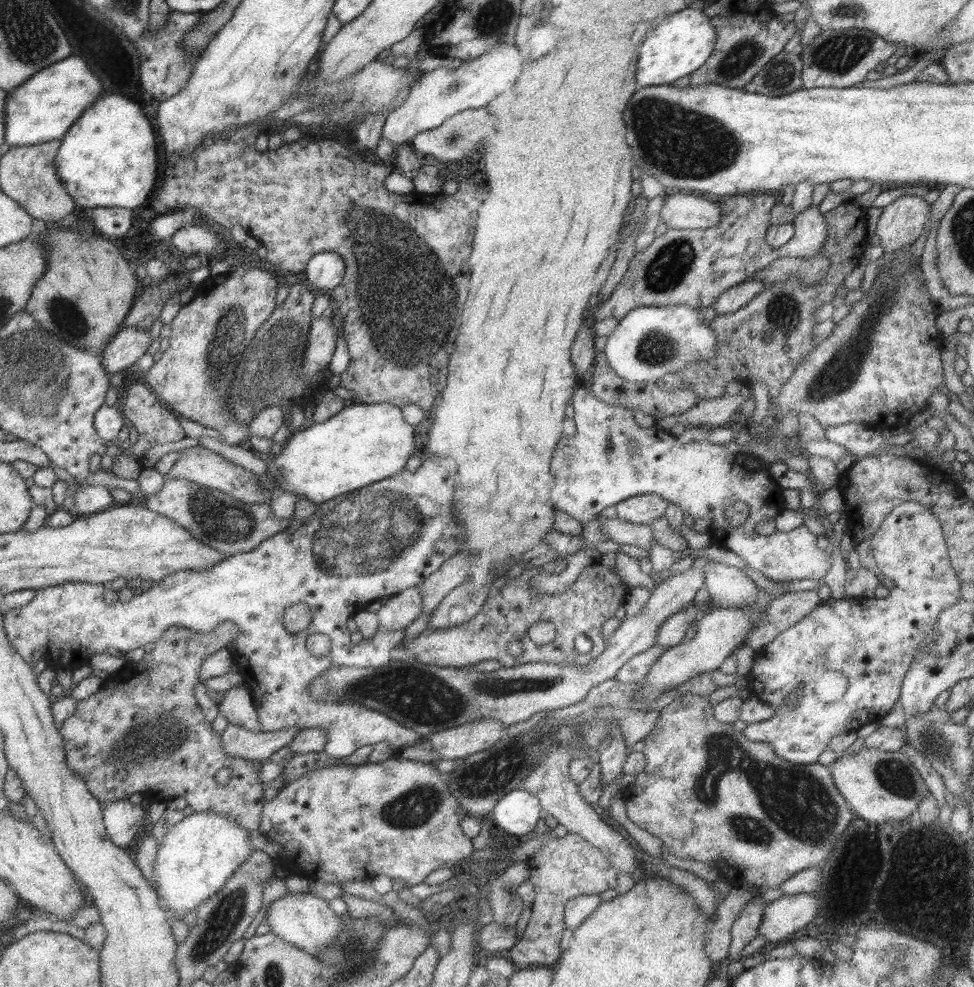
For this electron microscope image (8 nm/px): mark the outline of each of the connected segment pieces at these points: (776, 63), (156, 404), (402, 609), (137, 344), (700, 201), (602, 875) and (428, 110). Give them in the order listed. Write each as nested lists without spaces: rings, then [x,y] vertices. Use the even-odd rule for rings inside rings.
[[[795,50],[788,54],[779,53],[765,63],[748,84],[741,90],[744,92],[763,94],[765,96],[783,96],[802,89],[802,62]]]
[[[134,383],[129,386],[121,412],[124,420],[131,422],[133,428],[137,431],[137,440],[126,450],[121,449],[121,452],[124,452],[123,455],[125,456],[132,455],[139,462],[140,456],[151,444],[175,442],[185,437],[183,429],[179,426],[179,421],[172,415],[173,412],[155,396],[155,393],[145,383]]]
[[[415,586],[403,589],[374,606],[377,613],[377,630],[389,632],[408,627],[420,614],[422,596]]]
[[[136,326],[119,329],[100,352],[101,366],[108,378],[131,366],[143,354],[151,342],[149,329],[139,330]]]
[[[671,191],[664,194],[658,215],[667,229],[704,229],[719,220],[720,210],[716,203],[698,194]]]
[[[538,819],[536,827],[533,831],[533,836],[541,837],[544,842],[527,860],[529,865],[528,879],[534,886],[535,896],[530,906],[530,917],[525,926],[521,938],[504,953],[511,963],[517,968],[545,968],[553,967],[561,954],[559,949],[559,940],[561,940],[561,932],[565,930],[564,910],[566,902],[575,896],[600,894],[608,888],[615,886],[616,870],[609,864],[609,861],[602,855],[602,852],[595,847],[592,847],[582,836],[575,833],[565,833],[561,838],[552,839],[547,835],[551,828],[547,827],[544,819]]]
[[[499,44],[487,50],[483,56],[471,60],[461,61],[457,68],[435,68],[431,72],[419,75],[419,80],[409,88],[409,93],[404,96],[401,104],[387,114],[382,126],[380,138],[391,142],[395,147],[397,144],[410,144],[411,138],[417,133],[431,130],[439,126],[445,119],[465,109],[476,109],[489,104],[495,96],[501,92],[507,92],[511,84],[517,80],[521,72],[521,56],[513,44]]]

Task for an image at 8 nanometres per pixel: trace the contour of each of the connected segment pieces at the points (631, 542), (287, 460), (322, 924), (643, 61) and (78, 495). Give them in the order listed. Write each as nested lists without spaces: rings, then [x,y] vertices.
[[[601,514],[594,516],[593,520],[601,523],[606,538],[616,543],[627,544],[632,548],[641,548],[649,552],[650,544],[655,541],[652,539],[651,526],[639,525],[623,522],[619,518],[605,518]]]
[[[357,403],[343,407],[327,420],[318,423],[306,423],[290,437],[286,438],[278,455],[263,457],[265,472],[256,474],[259,487],[276,499],[280,493],[305,497],[305,500],[317,506],[373,482],[387,478],[403,470],[409,454],[414,452],[413,426],[401,417],[401,409],[392,404]]]
[[[287,892],[282,898],[271,901],[261,922],[268,924],[269,930],[281,940],[313,956],[316,956],[323,947],[330,945],[344,927],[339,915],[328,907],[328,902],[310,892]]]
[[[688,7],[663,18],[659,28],[647,36],[643,48],[639,50],[639,62],[635,70],[637,88],[672,85],[671,82],[677,78],[683,78],[700,68],[711,55],[714,45],[715,30],[701,10]]]
[[[98,484],[77,486],[71,492],[73,497],[71,512],[77,517],[89,516],[100,511],[105,512],[105,508],[115,502],[110,492],[110,489],[98,486]]]

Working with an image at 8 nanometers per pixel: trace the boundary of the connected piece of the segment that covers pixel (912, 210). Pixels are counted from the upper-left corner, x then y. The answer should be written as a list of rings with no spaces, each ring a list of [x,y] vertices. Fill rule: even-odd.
[[[898,197],[881,209],[874,234],[879,236],[885,253],[909,247],[923,232],[927,224],[929,206],[923,197]]]

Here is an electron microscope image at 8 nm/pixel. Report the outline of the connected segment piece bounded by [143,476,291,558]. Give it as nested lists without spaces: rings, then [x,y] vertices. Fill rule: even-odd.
[[[163,478],[159,492],[146,496],[143,506],[187,530],[195,540],[217,550],[223,558],[249,552],[276,533],[285,531],[290,519],[276,518],[268,504],[246,504],[218,490],[206,488],[184,478]]]

